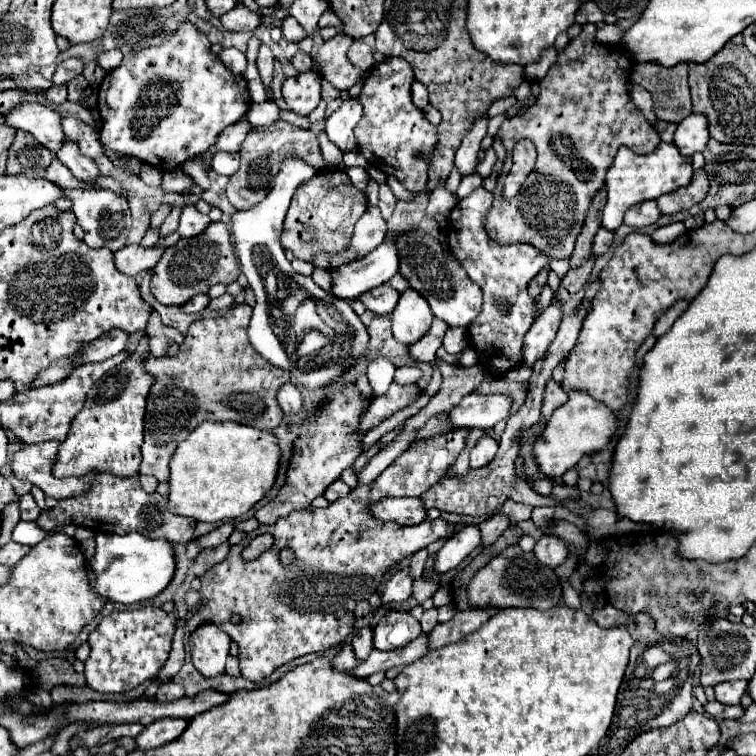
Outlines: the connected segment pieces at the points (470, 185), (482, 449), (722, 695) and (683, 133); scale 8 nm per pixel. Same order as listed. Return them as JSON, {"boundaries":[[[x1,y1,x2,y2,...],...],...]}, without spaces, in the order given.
{"boundaries":[[[462,178,456,194,458,194,458,198,464,198,466,194,470,194,472,190,476,190,480,186,482,186,482,178]],[[484,434,476,442,476,446,470,450,470,468,484,468,484,466,488,466,494,460,496,450,498,450,498,442,490,434]],[[736,680,736,682,722,682,714,686,716,692,716,700,722,704,740,704,740,698,746,692,746,684,744,680]],[[690,114,678,124,674,144,678,146,680,154,692,156,696,152,702,152,706,142,708,142,708,122,704,122,702,114]]]}

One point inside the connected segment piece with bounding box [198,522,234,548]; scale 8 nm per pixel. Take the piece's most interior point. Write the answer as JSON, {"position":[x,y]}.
{"position":[221,534]}

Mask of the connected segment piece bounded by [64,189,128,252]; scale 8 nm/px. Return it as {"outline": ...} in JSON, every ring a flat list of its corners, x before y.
{"outline":[[65,189,64,197,72,200,72,212,76,214,76,220,80,228,84,230,84,242,90,248,110,248,112,252,120,250,126,242,126,236,118,238,102,238,100,236,100,222,106,214,118,212,118,214,128,214,128,200,120,194,114,194,110,190,82,190]]}

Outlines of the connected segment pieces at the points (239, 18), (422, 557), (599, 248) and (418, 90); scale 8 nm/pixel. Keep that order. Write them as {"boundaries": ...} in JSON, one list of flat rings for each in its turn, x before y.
{"boundaries":[[[238,4,224,16,220,16,222,26,232,32,254,32,262,24,262,16,258,12,252,12,248,6]],[[418,550,418,552,412,556,412,560,410,560,410,574,412,574,412,578,418,580,418,578,422,576,426,558,428,558,428,552,426,552,426,550]],[[600,228,598,234,596,234,596,238,594,238,594,248,592,248,594,256,602,256,604,252,608,252,612,240,614,240,614,232,606,230,606,228]],[[414,82,414,84,412,84,412,100,414,100,414,104,416,104,420,110,428,104,428,90,426,90,424,84,420,84,420,82]]]}

